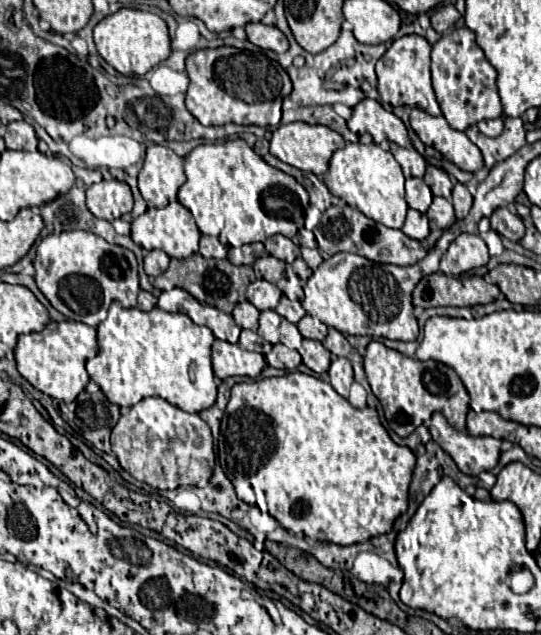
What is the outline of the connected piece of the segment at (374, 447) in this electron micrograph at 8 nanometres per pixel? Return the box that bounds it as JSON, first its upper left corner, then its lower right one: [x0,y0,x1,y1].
[219,371,415,545]

